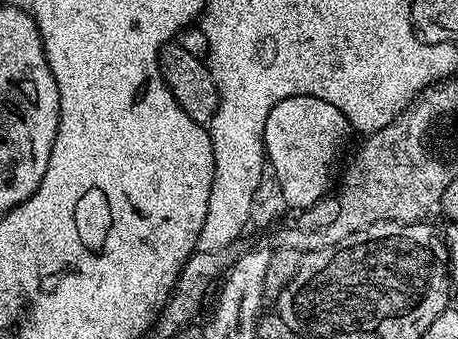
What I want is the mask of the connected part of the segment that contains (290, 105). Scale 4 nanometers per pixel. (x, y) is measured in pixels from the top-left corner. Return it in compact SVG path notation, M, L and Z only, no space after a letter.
M299 95L284 98L274 107L264 126L265 158L291 210L304 210L326 196L350 133L349 119L324 98Z

